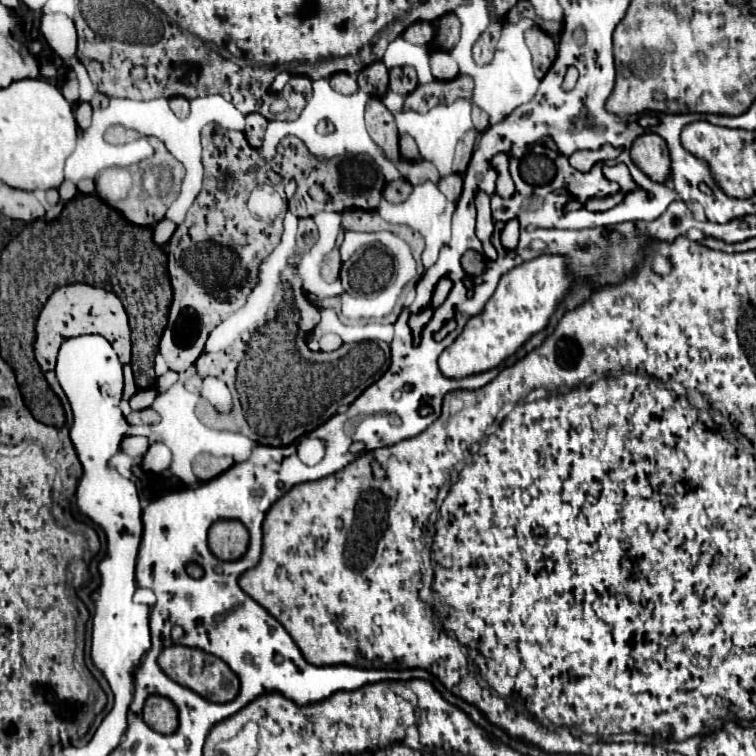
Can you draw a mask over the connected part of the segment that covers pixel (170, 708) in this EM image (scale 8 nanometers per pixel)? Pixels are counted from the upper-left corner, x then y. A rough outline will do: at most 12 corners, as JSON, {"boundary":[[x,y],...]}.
{"boundary":[[151,695],[145,723],[157,733],[173,733],[179,713],[171,699]]}

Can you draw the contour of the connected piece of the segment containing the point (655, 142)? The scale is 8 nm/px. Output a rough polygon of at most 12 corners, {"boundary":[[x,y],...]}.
{"boundary":[[645,133],[631,145],[633,163],[655,183],[671,177],[667,143]]}

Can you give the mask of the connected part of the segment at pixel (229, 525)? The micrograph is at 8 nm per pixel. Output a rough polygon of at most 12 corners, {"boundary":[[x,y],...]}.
{"boundary":[[217,521],[209,549],[221,561],[247,553],[249,531],[239,521]]}

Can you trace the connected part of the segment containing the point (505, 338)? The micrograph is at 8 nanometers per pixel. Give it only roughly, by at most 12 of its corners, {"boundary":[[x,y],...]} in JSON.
{"boundary":[[563,255],[503,275],[441,353],[463,379],[499,367],[581,281]]}

